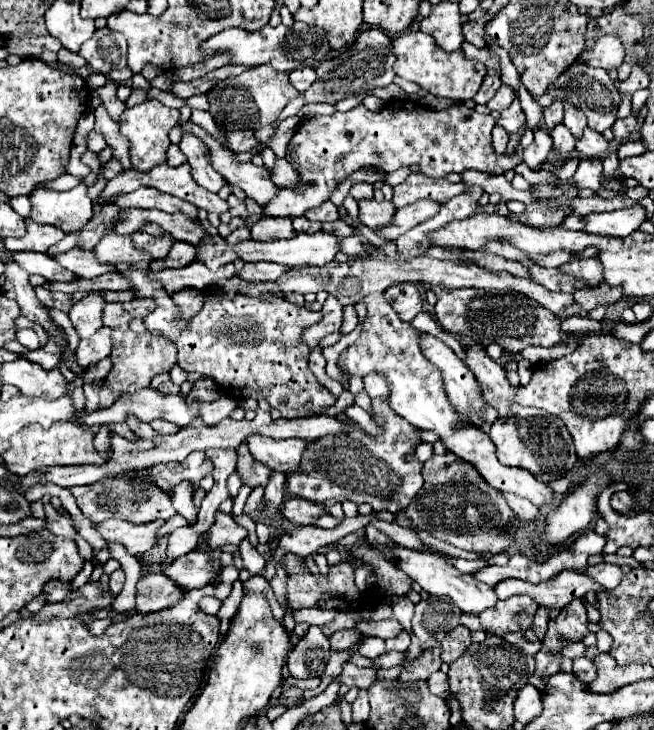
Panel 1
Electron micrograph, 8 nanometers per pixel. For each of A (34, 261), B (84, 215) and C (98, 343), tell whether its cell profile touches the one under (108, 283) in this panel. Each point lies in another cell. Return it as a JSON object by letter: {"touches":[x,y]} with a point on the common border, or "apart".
{"A":{"touches":[65,281]},"B":"apart","C":"apart"}

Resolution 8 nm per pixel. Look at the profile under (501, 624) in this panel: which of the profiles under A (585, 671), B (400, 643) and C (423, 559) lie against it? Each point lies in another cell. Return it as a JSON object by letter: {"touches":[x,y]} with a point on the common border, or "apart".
{"A":"apart","B":"apart","C":{"touches":[488,607]}}

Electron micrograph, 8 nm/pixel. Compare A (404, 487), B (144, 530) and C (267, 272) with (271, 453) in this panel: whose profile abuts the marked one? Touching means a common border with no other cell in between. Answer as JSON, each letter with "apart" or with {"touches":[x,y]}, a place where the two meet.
{"A":{"touches":[300,461]},"B":"apart","C":"apart"}

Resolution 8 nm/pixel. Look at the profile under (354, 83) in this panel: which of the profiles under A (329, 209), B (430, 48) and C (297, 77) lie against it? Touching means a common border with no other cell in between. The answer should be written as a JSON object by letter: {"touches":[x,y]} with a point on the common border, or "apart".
{"A":"apart","B":{"touches":[394,56]},"C":{"touches":[313,81]}}

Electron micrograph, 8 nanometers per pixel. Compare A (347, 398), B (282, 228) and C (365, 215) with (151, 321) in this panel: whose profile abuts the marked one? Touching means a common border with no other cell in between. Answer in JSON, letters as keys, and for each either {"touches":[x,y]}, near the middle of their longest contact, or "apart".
{"A":{"touches":[329,407]},"B":"apart","C":"apart"}

